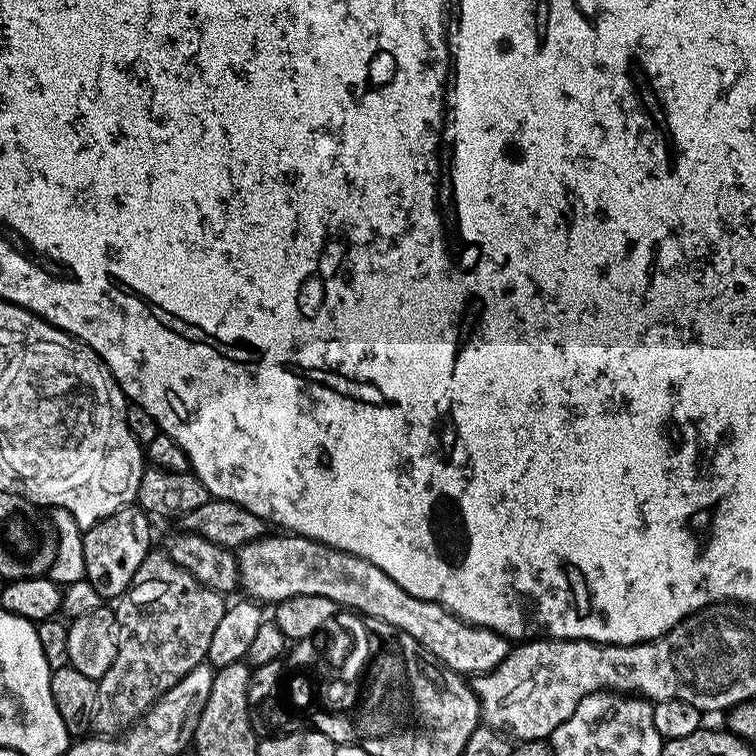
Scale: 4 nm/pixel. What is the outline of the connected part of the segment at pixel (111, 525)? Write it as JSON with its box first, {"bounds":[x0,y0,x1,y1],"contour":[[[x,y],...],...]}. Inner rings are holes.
{"bounds":[83,506,152,601],"contour":[[[125,506],[104,517],[83,533],[85,574],[84,579],[94,586],[105,601],[115,601],[132,587],[138,566],[148,556],[152,544],[152,528],[148,525],[149,513],[139,506]]]}

